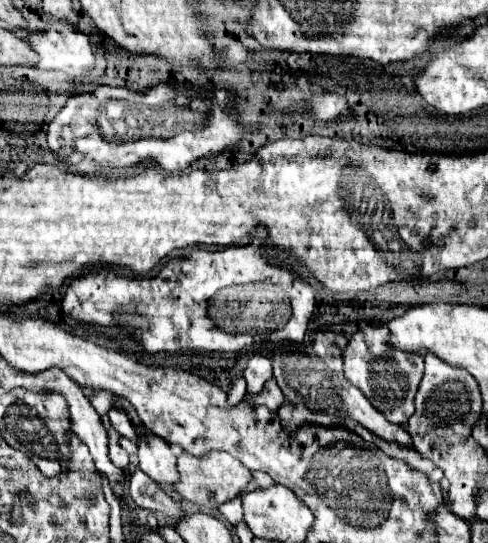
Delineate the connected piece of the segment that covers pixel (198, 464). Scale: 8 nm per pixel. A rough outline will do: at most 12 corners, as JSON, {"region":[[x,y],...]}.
{"region":[[225,451],[181,453],[175,491],[199,507],[241,495],[251,471]]}

